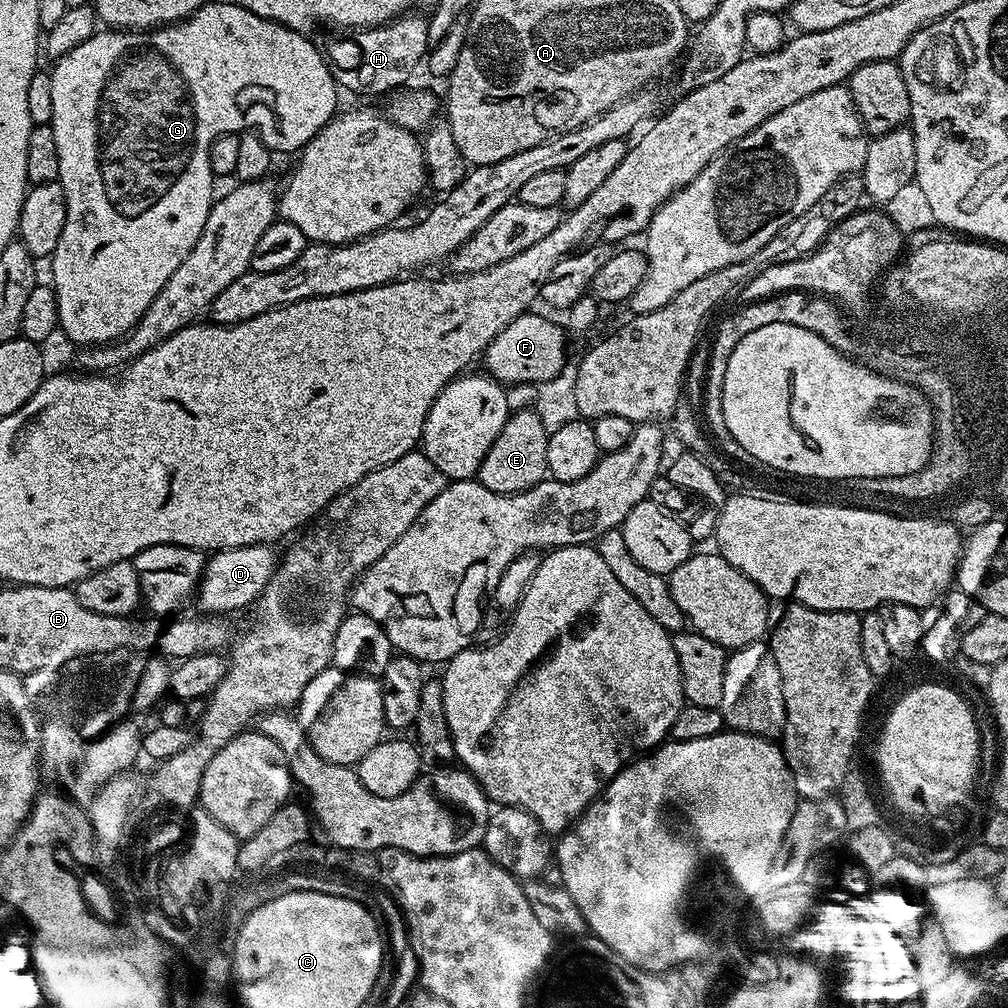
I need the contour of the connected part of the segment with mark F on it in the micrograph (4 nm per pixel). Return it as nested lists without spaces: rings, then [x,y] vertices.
[[[529,310],[524,315],[514,318],[506,330],[502,330],[490,342],[482,353],[482,361],[487,375],[493,376],[505,386],[514,384],[540,385],[544,381],[553,380],[566,367],[564,361],[564,336],[566,332],[559,324],[547,320],[544,316],[535,316],[535,311]]]

